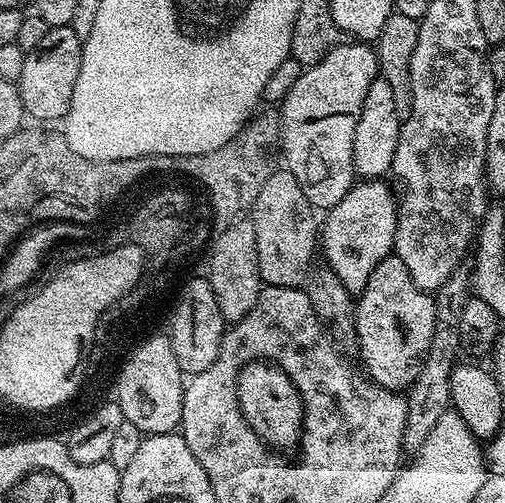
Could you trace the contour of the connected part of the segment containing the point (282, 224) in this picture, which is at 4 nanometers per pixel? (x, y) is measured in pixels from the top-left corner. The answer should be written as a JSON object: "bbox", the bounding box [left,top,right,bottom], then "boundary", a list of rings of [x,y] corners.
{"bbox":[250,168,318,287],"boundary":[[[278,168],[274,176],[262,184],[262,192],[258,192],[258,200],[254,200],[250,217],[254,224],[261,283],[303,287],[310,274],[308,265],[312,262],[312,253],[318,250],[318,214],[306,200],[302,184],[294,180],[287,168]]]}

